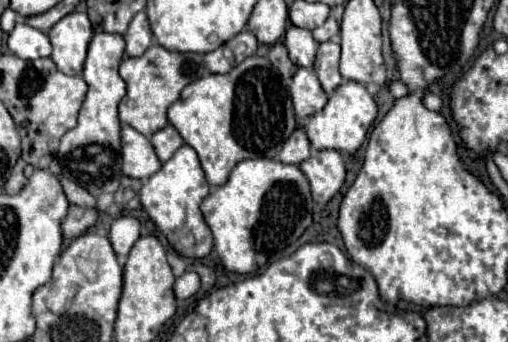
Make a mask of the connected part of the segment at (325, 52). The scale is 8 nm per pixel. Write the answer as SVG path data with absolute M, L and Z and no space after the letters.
M330 40L322 42L318 48L318 54L316 54L316 60L314 60L314 70L328 96L342 82L342 76L338 72L338 60L340 60L340 46Z

